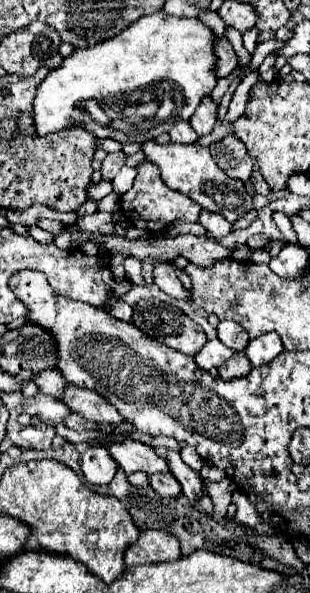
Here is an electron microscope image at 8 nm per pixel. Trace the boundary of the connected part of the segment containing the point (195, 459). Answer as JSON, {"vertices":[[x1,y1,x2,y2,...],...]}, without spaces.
{"vertices":[[183,447,183,449,181,449,181,457,183,457,183,461,185,461,191,469,201,471,201,467,203,467,203,459,197,455,197,451,195,451,193,447]]}

